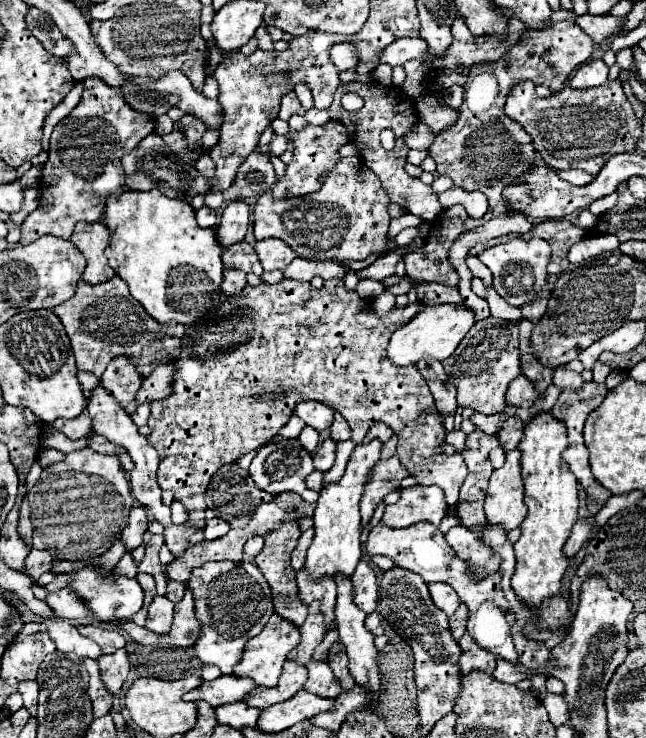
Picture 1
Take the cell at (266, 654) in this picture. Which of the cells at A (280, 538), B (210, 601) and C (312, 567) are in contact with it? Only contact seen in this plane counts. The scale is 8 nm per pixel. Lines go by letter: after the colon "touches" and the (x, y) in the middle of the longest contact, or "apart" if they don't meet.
A: touches (287, 620)
B: touches (247, 641)
C: apart

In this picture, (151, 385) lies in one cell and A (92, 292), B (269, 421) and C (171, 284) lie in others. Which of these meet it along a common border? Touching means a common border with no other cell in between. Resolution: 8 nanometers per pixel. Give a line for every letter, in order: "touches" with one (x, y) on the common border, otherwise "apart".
A: touches (162, 363)
B: touches (171, 387)
C: apart

